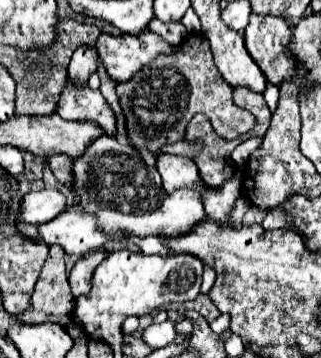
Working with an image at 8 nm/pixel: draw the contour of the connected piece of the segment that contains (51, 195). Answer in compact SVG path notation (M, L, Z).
M54 189L28 191L22 197L22 205L18 211L18 223L46 223L64 211L66 197Z

